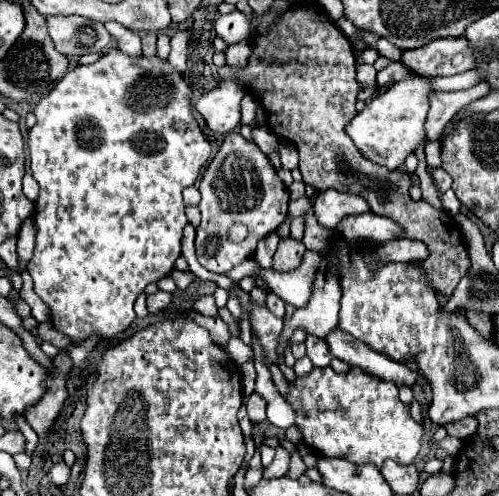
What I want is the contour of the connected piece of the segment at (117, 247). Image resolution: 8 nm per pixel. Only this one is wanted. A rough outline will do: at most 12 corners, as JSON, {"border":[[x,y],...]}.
{"border":[[110,48],[34,108],[28,270],[106,342],[180,256],[210,144]]}

